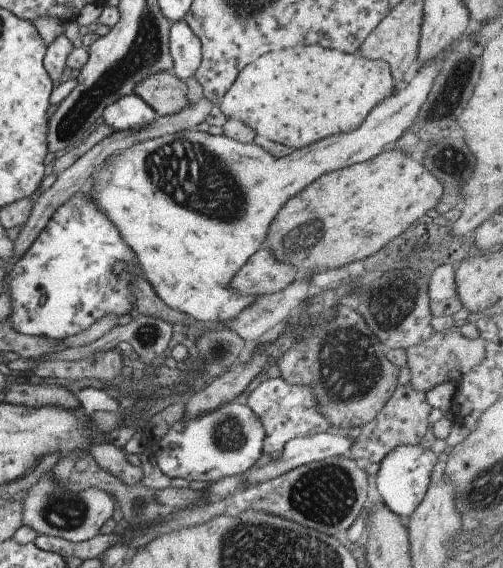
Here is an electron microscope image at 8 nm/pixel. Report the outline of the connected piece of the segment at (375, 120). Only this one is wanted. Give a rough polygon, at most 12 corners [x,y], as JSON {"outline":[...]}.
{"outline":[[471,24],[354,130],[275,157],[187,129],[83,187],[158,298],[202,322],[311,182],[395,144]]}

